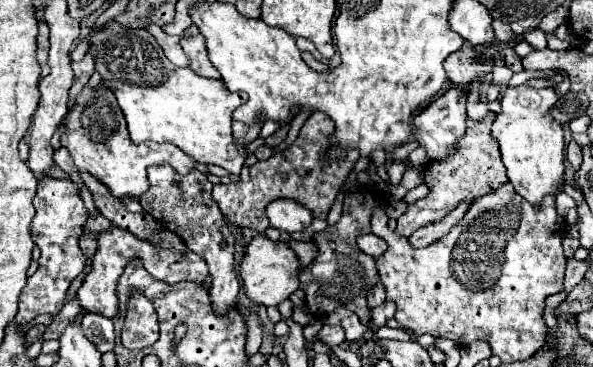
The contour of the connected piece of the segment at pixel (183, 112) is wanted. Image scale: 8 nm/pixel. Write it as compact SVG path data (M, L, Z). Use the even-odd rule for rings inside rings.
M109 20L103 30L93 34L91 52L95 54L95 62L97 62L95 70L101 74L105 86L119 100L119 106L125 114L133 142L145 142L145 140L171 142L201 164L215 164L225 168L231 174L241 172L241 166L247 158L247 148L237 146L237 142L233 140L231 114L237 106L241 106L241 102L245 102L245 94L227 92L221 80L203 78L191 68L173 66L163 54L157 40L147 30L129 30L129 28L117 26L115 20Z

